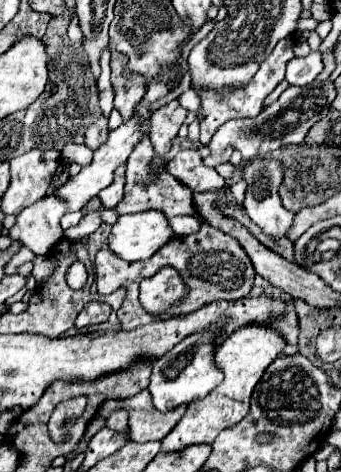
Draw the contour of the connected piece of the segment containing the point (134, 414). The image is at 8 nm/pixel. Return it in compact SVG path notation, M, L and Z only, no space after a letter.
M143 390L141 394L135 394L133 398L127 398L123 402L107 400L101 406L99 416L109 418L109 414L117 408L125 408L129 412L129 440L149 442L149 440L163 440L173 430L175 422L183 418L187 406L179 406L173 412L161 414L153 408L149 390Z

